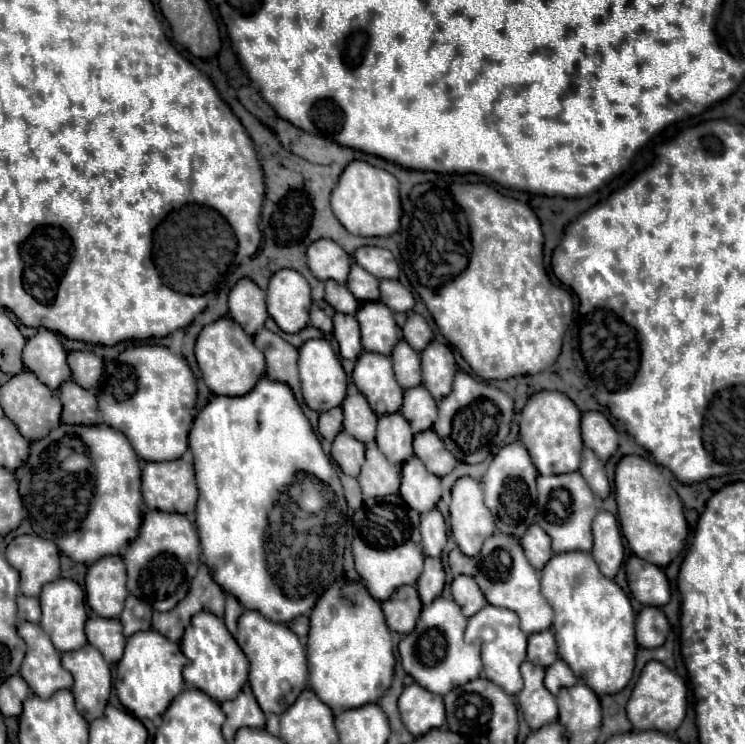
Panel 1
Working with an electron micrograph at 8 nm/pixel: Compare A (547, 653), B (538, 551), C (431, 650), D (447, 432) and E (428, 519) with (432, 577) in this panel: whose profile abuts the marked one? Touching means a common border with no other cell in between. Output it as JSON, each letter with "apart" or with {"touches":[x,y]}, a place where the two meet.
{"A":"apart","B":"apart","C":{"touches":[432,601]},"D":"apart","E":{"touches":[433,557]}}

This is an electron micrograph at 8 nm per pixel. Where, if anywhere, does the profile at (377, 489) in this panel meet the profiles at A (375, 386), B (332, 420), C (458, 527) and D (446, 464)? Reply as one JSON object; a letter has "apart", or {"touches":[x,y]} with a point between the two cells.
{"A":"apart","B":"apart","C":"apart","D":"apart"}

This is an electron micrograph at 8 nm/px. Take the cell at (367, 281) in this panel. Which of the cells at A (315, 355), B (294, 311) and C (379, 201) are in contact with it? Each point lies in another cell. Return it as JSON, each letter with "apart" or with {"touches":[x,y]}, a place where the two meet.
{"A":"apart","B":"apart","C":"apart"}

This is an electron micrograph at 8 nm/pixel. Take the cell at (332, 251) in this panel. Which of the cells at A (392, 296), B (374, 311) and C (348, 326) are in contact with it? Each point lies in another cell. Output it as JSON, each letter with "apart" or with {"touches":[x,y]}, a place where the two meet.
{"A":"apart","B":"apart","C":"apart"}

